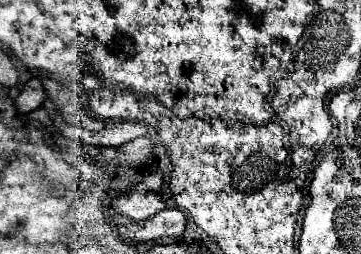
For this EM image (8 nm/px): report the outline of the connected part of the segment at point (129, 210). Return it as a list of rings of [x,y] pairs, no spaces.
[[[150,171],[138,185],[132,185],[122,197],[112,201],[114,209],[134,221],[144,221],[166,209],[162,199],[162,171]]]

